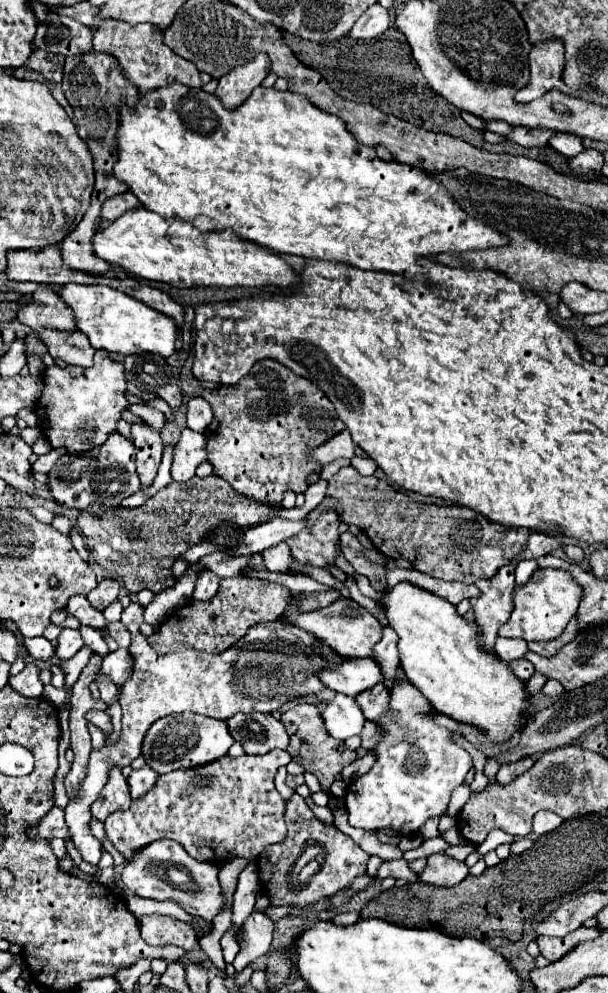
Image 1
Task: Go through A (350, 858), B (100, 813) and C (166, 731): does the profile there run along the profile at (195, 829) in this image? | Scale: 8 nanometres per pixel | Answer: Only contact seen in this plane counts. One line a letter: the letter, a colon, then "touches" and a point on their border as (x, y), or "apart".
A: touches (280, 840)
B: touches (118, 810)
C: touches (194, 766)

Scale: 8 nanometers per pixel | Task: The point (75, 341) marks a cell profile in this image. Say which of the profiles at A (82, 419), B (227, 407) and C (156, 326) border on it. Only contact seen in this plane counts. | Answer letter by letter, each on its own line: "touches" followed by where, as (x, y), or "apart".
A: touches (84, 366)
B: apart
C: touches (87, 338)

